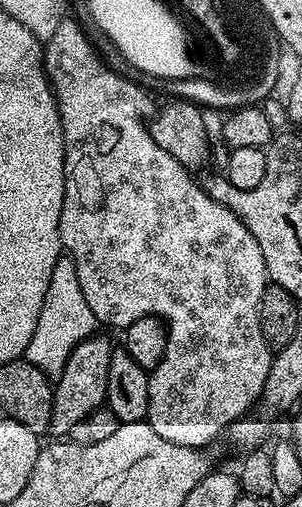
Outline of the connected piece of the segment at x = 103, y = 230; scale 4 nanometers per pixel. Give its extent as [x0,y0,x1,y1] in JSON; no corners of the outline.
[44,19,272,451]

